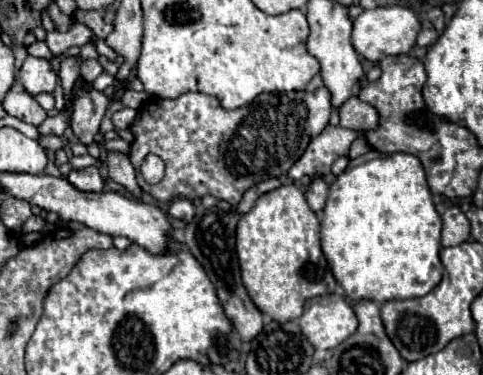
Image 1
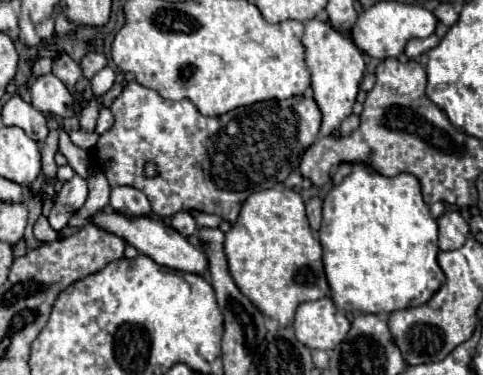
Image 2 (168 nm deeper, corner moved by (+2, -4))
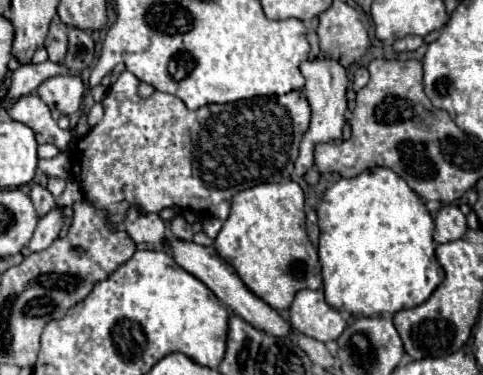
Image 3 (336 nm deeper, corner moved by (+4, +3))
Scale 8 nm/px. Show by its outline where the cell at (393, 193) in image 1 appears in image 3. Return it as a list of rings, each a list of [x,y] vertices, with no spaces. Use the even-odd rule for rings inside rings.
[[[374,168],[372,172],[340,178],[332,184],[318,206],[318,226],[318,256],[326,302],[338,312],[348,312],[352,316],[392,316],[398,310],[414,308],[428,300],[444,280],[444,270],[435,256],[434,220],[414,190],[390,168]]]

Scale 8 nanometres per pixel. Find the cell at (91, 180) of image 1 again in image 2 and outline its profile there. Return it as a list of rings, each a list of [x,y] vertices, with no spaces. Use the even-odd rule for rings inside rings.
[[[74,175],[70,181],[64,183],[62,191],[56,195],[56,203],[48,215],[52,229],[60,231],[62,227],[66,227],[72,213],[78,211],[86,199],[88,199],[88,183],[80,175]]]

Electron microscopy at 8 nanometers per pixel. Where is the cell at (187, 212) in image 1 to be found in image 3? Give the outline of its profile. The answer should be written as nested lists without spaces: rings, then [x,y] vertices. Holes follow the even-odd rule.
[[[176,216],[174,220],[172,220],[172,236],[174,238],[178,238],[178,240],[192,240],[192,228],[190,228],[190,224],[182,218],[182,216]]]

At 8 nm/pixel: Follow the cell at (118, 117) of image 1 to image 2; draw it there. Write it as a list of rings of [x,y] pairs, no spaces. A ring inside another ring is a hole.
[[[104,109],[100,111],[100,117],[98,117],[98,125],[96,125],[96,133],[106,133],[114,123],[114,115],[110,109]]]

